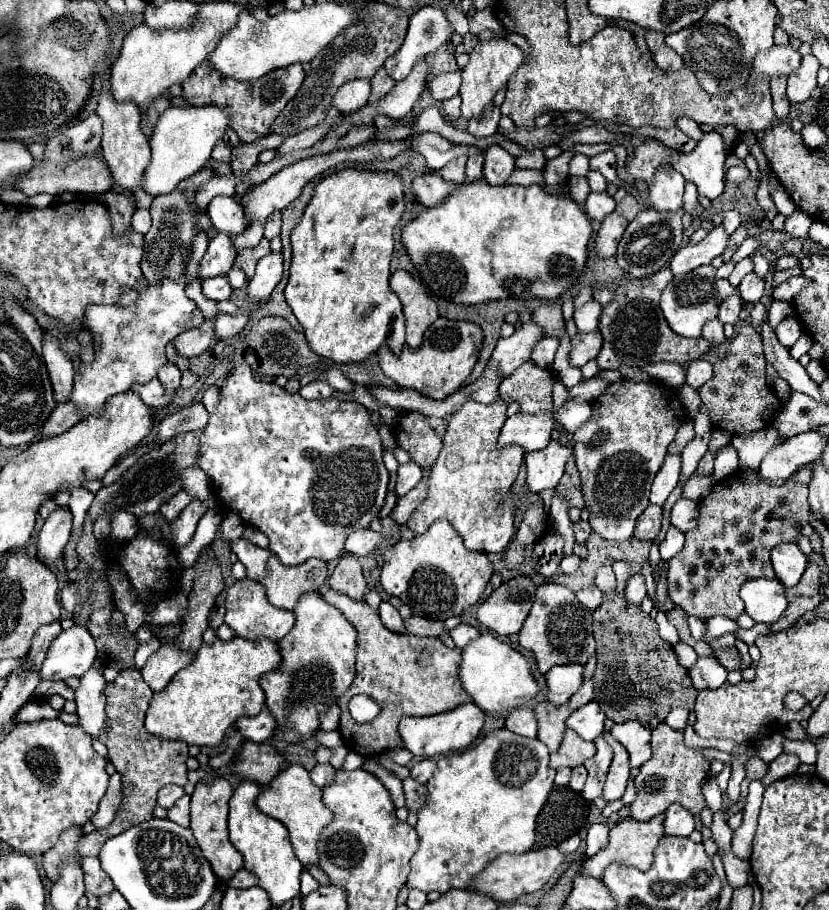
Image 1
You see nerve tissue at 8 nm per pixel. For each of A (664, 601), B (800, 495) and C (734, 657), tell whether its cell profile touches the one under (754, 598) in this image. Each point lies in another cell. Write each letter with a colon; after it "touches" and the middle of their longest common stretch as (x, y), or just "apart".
A: apart
B: touches (746, 581)
C: apart

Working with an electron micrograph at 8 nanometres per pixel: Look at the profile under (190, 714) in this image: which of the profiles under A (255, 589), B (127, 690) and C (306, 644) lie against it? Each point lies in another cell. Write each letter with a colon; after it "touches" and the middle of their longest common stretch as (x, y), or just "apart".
A: touches (256, 639)
B: touches (155, 733)
C: touches (269, 671)

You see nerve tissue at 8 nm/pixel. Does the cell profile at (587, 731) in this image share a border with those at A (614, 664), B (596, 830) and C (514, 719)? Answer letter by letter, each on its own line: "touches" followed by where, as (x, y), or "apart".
A: touches (600, 707)
B: apart
C: apart

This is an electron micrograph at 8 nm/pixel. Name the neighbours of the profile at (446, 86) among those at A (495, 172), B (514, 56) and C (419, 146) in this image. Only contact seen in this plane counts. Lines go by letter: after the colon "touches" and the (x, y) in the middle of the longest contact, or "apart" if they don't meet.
A: apart
B: touches (461, 80)
C: apart

